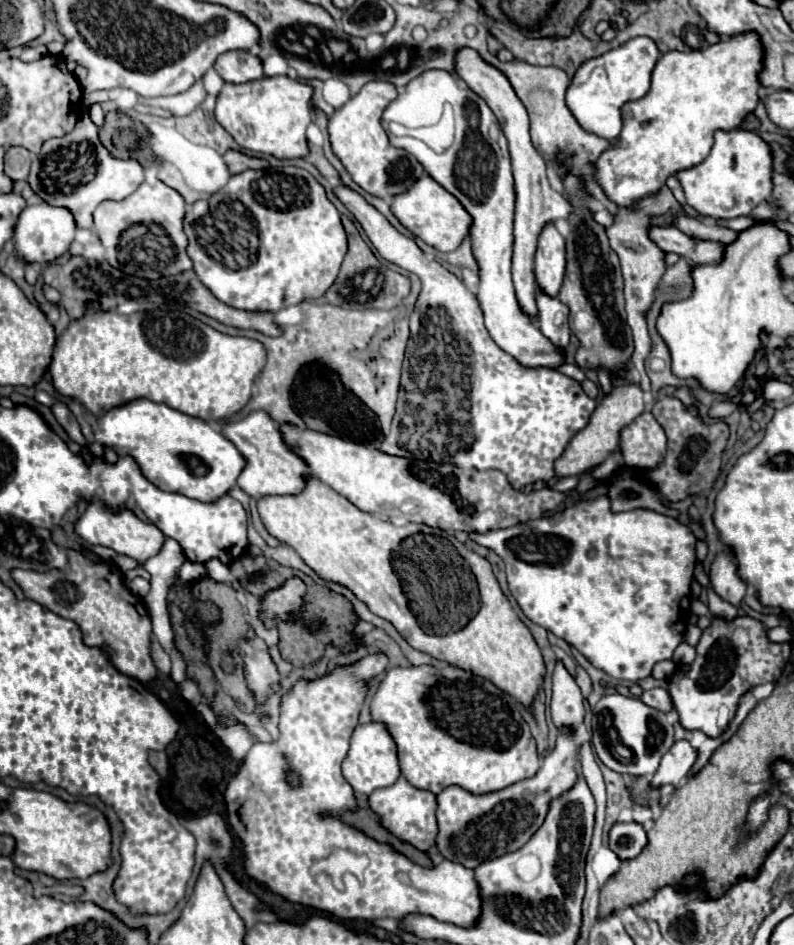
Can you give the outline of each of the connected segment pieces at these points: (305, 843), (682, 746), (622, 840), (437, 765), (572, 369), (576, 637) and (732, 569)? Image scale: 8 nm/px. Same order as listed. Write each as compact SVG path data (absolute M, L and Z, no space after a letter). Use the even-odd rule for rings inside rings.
M373 654L373 656L367 656L367 658L363 658L361 662L349 666L349 668L337 668L333 674L327 674L327 676L323 676L321 680L313 680L313 682L299 680L299 682L293 686L291 694L287 694L287 696L283 698L283 702L281 702L281 722L279 722L279 730L281 730L279 740L277 740L277 742L271 742L271 744L255 742L255 744L251 746L251 750L247 752L247 756L243 758L243 762L241 762L237 774L233 776L233 780L227 784L227 790L225 790L225 804L227 804L229 824L231 824L233 832L237 834L237 838L241 840L241 846L243 846L243 868L245 868L245 874L247 874L249 878L255 878L257 882L265 884L270 890L280 894L283 898L287 898L289 902L303 904L303 906L315 908L315 910L321 910L321 912L329 912L331 916L337 916L337 918L341 918L341 920L353 920L353 918L365 918L365 920L375 920L375 918L403 918L405 914L419 912L419 914L433 914L433 918L441 918L441 922L453 922L453 924L457 924L457 926L469 926L469 922L473 922L473 918L477 918L477 910L481 910L481 898L477 898L477 882L473 882L473 870L465 870L461 864L445 862L445 860L443 860L439 866L435 866L435 868L423 868L423 866L411 862L409 858L405 858L403 854L395 852L389 844L379 844L379 842L375 842L373 838L369 838L365 832L361 832L361 830L357 830L357 828L353 828L353 826L349 826L349 824L345 824L345 822L339 820L341 814L345 814L345 812L349 812L349 810L357 810L357 800L355 800L353 788L345 782L345 778L343 778L343 774L341 774L341 762L343 762L343 758L345 758L345 754L347 754L347 750L349 750L349 738L351 738L351 734L353 734L353 730L355 730L355 726L357 726L357 720L359 720L359 710L361 710L363 700L365 700L365 694L367 694L367 682L371 680L371 676L383 672L385 668L387 668L387 656L385 656L385 654ZM305 770L307 770L307 778L309 778L307 784L301 780L301 786L291 788L291 786L289 786L289 780L287 780L289 774L293 774L293 776L297 776L297 778L305 778ZM335 846L345 846L345 848L349 848L349 850L357 852L357 854L367 854L367 856L369 856L369 860L371 860L371 862L369 862L369 876L367 876L367 878L369 878L369 880L367 880L367 882L369 882L369 884L367 884L369 890L363 888L361 896L359 896L357 892L351 896L351 892L341 892L341 890L337 890L337 888L331 884L331 880L329 880L327 874L311 874L313 862L315 862L315 860L321 860L321 858L325 858L325 856L329 856L329 850L333 850Z
M687 740L675 742L671 750L663 756L657 772L653 774L651 786L661 788L665 784L679 784L691 770L695 758L697 758L697 752L689 746Z
M637 822L615 824L609 832L609 848L617 854L619 860L635 858L645 848L645 842L647 834Z
M409 666L409 668L389 668L381 680L377 692L369 704L371 720L387 726L389 736L395 740L399 766L403 778L419 788L439 794L445 786L457 784L473 794L495 792L507 788L519 780L531 778L541 760L537 756L535 740L523 720L521 708L513 696L499 690L491 680L475 676L457 666Z
M563 362L561 366L557 366L565 376L569 376L569 378L573 378L573 380L577 380L577 382L581 382L581 380L585 380L585 374L583 374L583 370L579 368L579 366L575 366L575 364L569 364L569 362Z
M599 496L595 500L589 502L579 502L563 512L555 512L551 516L543 516L537 520L529 520L525 524L517 524L511 528L503 528L503 530L491 530L485 534L469 534L471 540L475 540L481 546L487 546L491 550L495 550L503 562L505 562L505 574L507 574L507 584L511 594L515 596L517 604L521 606L523 614L543 626L545 630L553 632L555 636L563 638L565 642L569 642L571 646L575 646L595 668L603 670L605 674L609 674L615 680L627 680L627 682L637 682L643 680L647 676L651 676L651 670L657 662L661 660L671 660L675 648L683 642L683 634L685 628L689 624L689 610L691 610L691 598L689 598L689 586L693 580L693 566L695 566L695 536L689 530L689 526L679 524L675 518L653 512L653 510L629 510L629 512L611 512L609 506L609 498L607 496Z
M727 550L721 552L709 570L709 580L717 596L721 596L725 602L739 606L745 596L745 582L737 578L737 566L733 566L733 554Z

